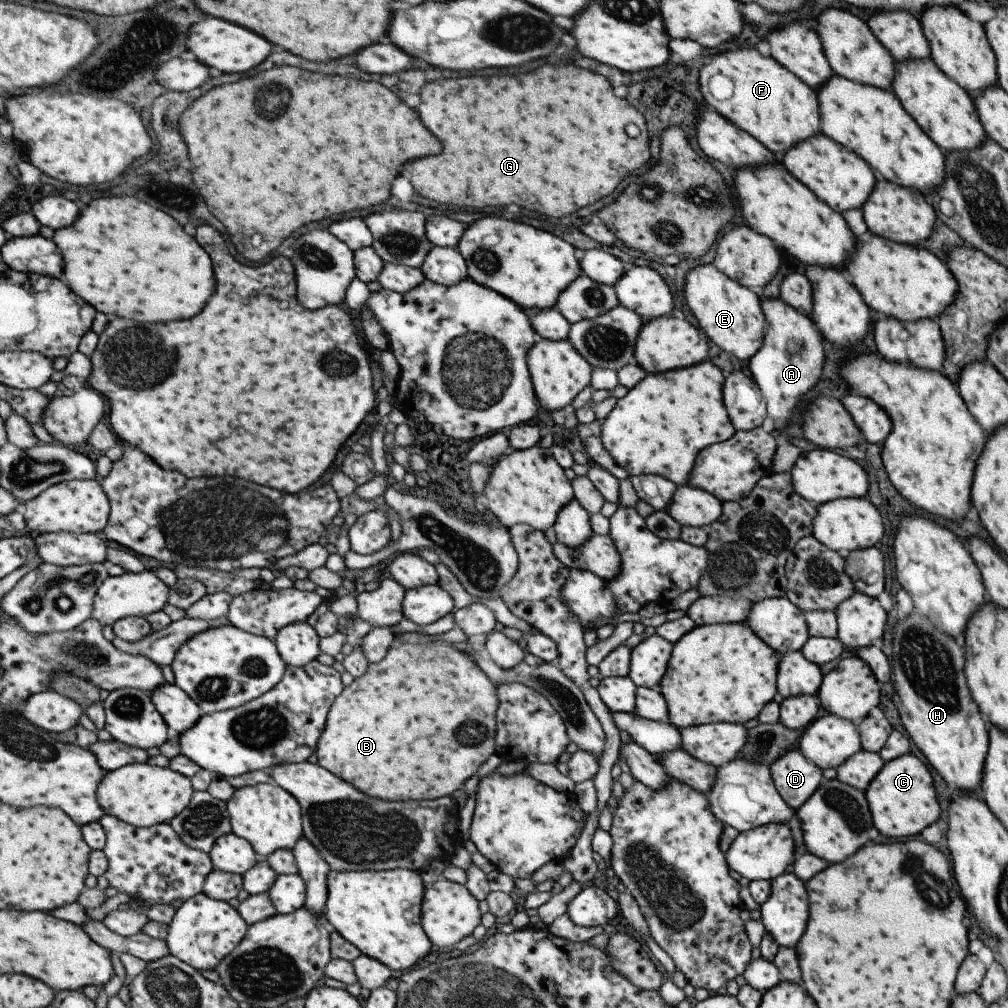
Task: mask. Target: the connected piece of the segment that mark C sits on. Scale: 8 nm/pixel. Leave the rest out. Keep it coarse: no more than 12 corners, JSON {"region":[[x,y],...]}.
{"region":[[883,763],[863,792],[885,838],[909,838],[941,810],[925,764]]}

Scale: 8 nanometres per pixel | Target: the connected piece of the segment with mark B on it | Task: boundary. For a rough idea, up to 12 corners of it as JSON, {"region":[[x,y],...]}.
{"region":[[395,639],[318,763],[381,800],[450,796],[494,752],[495,686]]}

